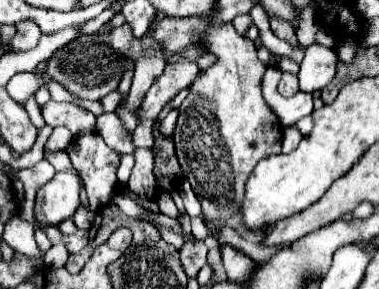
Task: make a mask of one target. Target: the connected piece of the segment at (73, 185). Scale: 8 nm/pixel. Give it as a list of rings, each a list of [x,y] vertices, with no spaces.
[[[57,173],[49,183],[45,183],[35,197],[35,221],[39,227],[59,225],[63,219],[71,217],[79,207],[81,179],[77,173]]]

